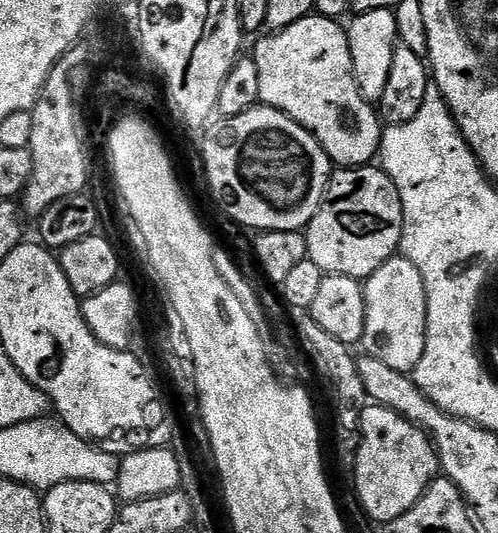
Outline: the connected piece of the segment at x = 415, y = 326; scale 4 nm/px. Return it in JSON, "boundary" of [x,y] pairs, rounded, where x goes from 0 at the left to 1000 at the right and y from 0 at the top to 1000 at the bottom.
{"boundary":[[[789,480],[737,520],[729,548],[733,552],[733,615],[725,642],[729,659],[741,668],[761,672],[763,679],[787,689],[787,694],[829,700],[843,672],[849,670],[857,634],[857,567],[849,518],[813,482]]]}

